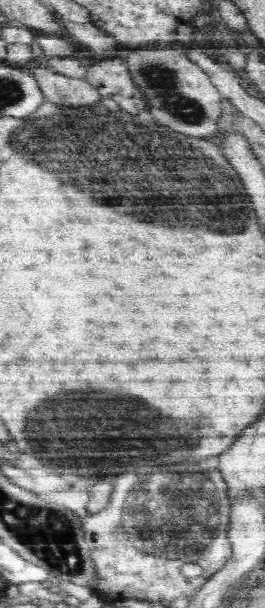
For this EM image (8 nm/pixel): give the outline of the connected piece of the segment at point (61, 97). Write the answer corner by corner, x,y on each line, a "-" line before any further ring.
44,67
34,70
45,100
67,107
100,106
103,96
85,78
69,77

